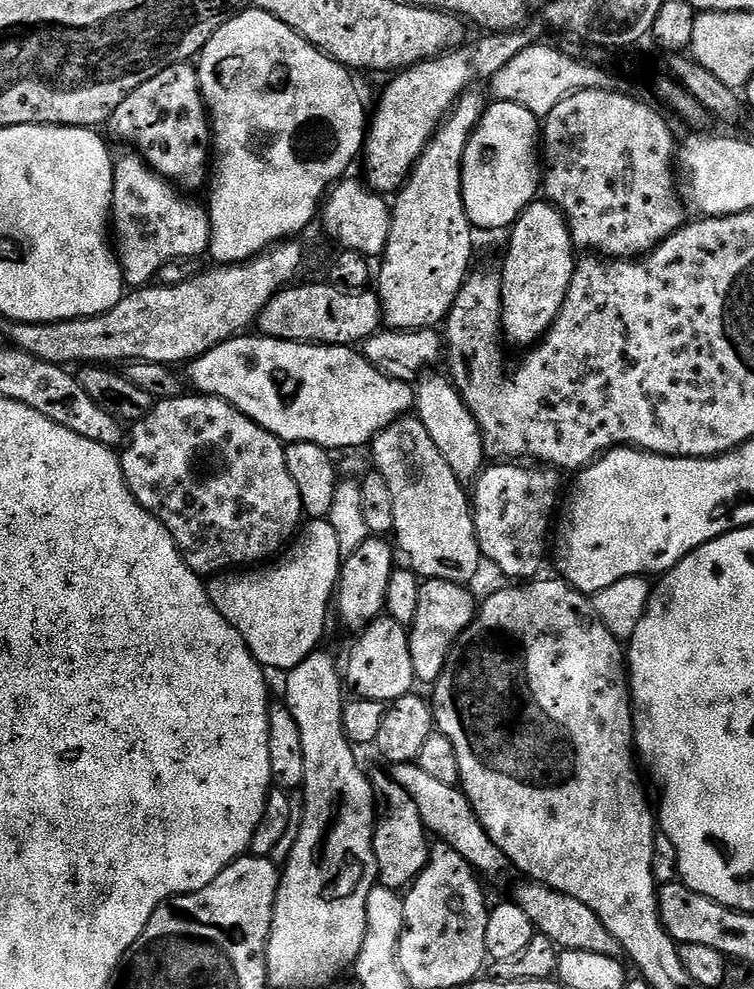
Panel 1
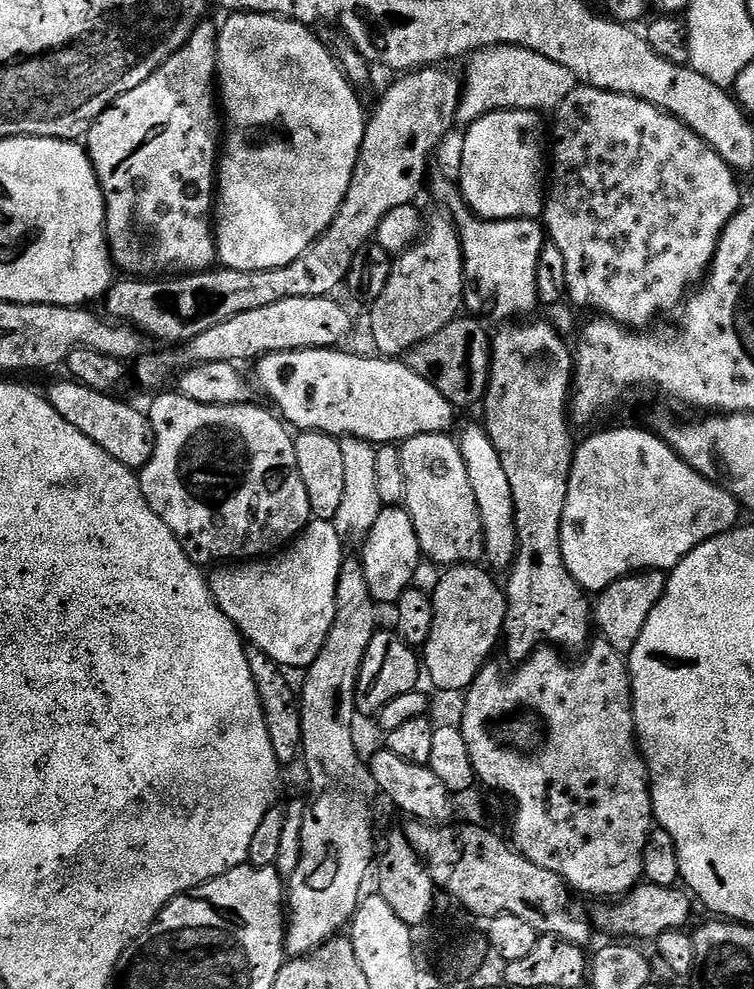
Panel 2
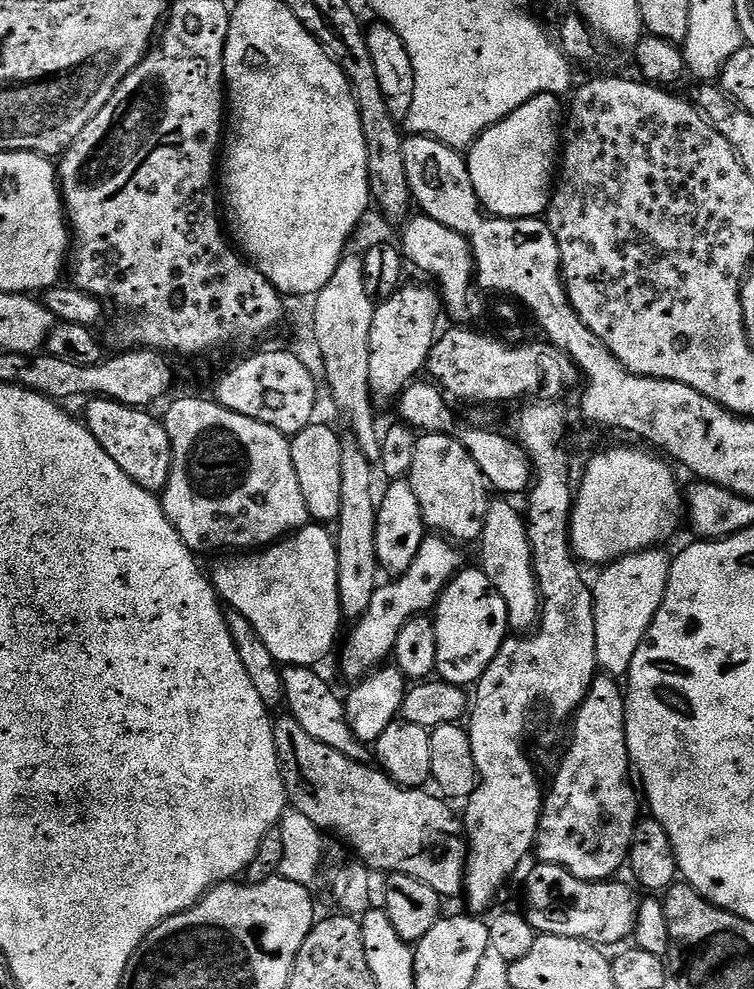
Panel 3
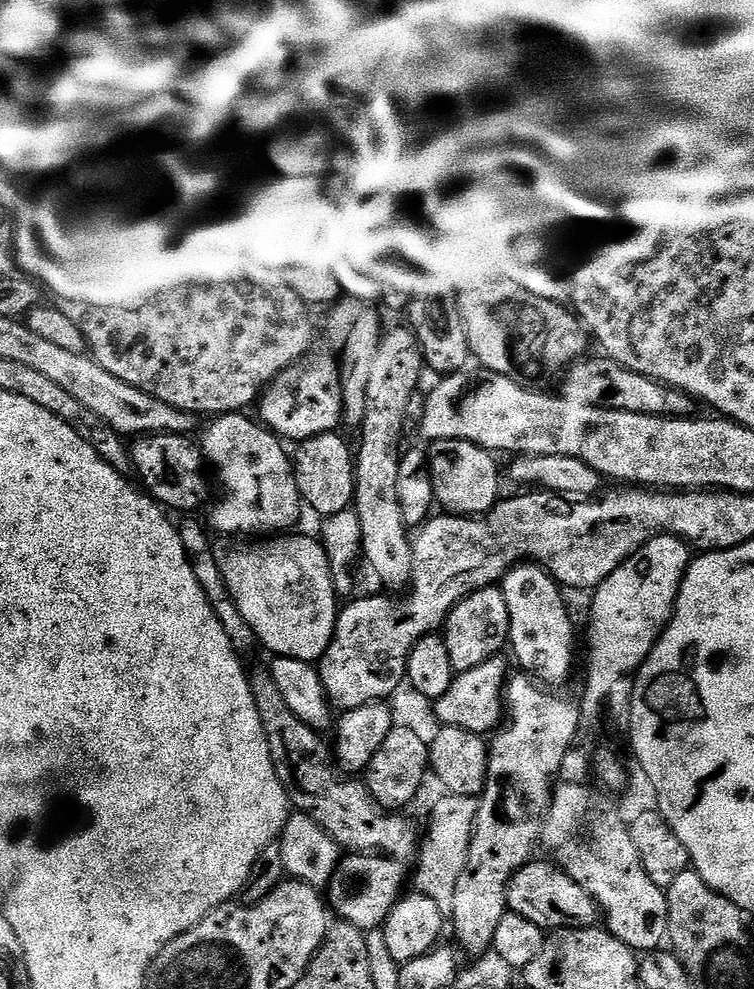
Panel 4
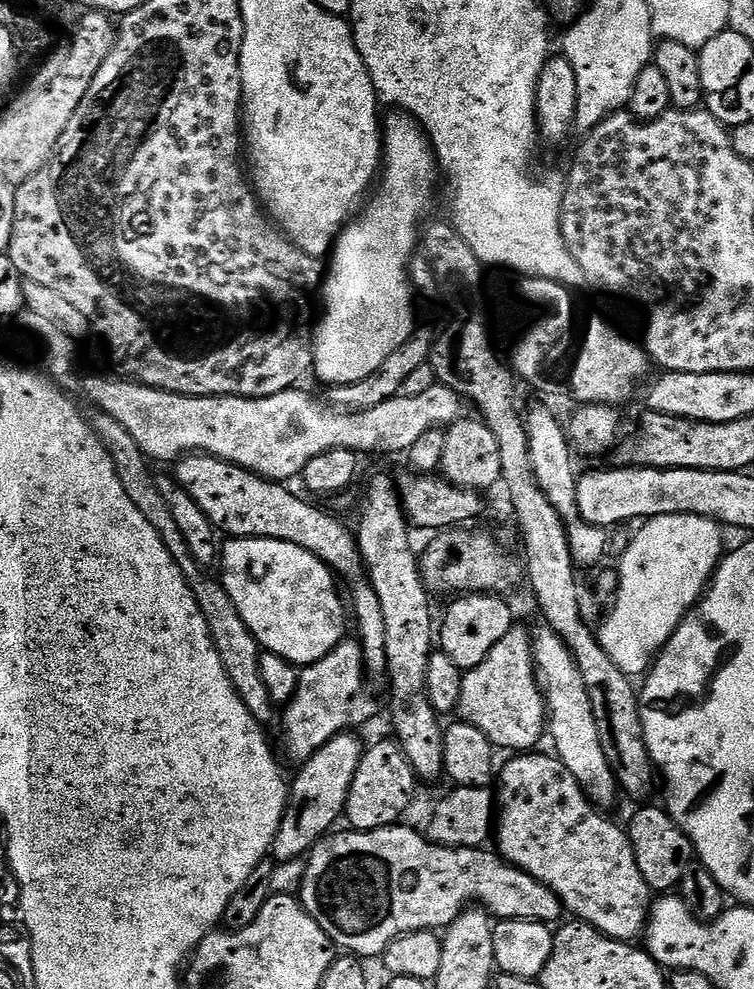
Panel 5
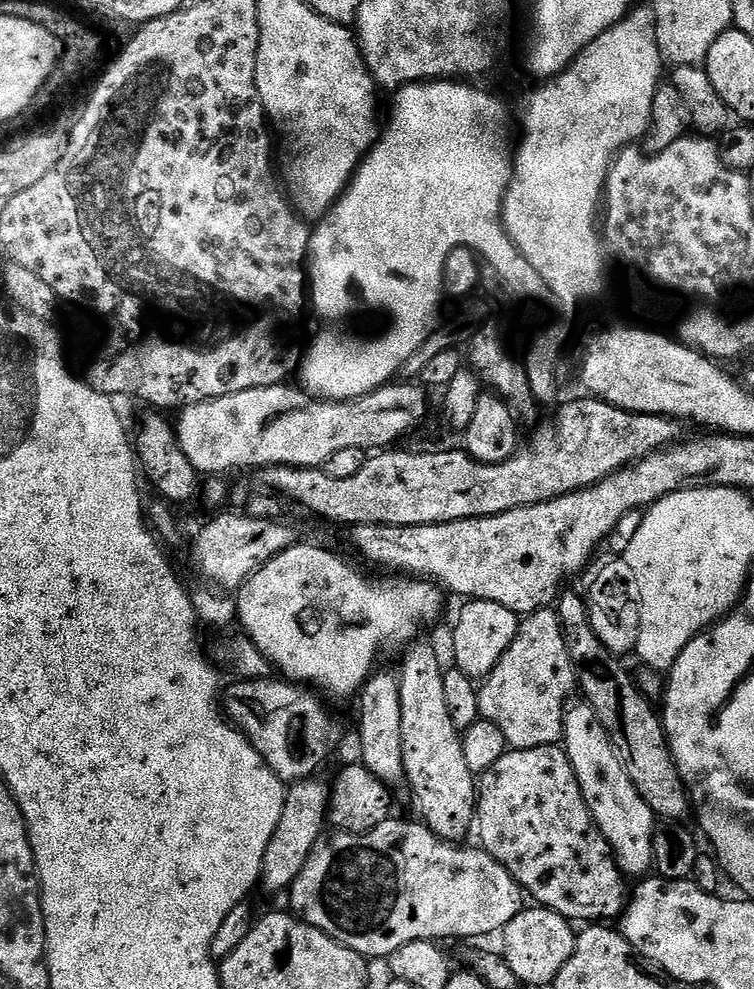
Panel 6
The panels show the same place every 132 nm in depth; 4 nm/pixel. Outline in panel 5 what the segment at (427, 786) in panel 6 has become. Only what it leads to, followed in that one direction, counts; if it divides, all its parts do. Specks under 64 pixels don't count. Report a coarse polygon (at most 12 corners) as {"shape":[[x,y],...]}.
{"shape":[[368,480],[355,538],[386,624],[395,739],[444,776],[426,694],[429,589],[397,485]]}

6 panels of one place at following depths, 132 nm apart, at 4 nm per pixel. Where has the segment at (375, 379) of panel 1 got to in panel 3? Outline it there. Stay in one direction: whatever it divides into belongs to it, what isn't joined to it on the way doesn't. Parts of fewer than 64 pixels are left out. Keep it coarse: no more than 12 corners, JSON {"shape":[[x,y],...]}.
{"shape":[[435,383],[400,395],[399,419],[424,434],[454,433],[489,489],[527,493],[532,462],[511,435],[460,428]]}

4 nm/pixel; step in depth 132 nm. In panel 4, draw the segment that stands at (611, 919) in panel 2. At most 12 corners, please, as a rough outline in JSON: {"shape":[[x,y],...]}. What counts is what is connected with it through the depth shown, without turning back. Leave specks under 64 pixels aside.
{"shape":[[526,863],[509,909],[545,930],[593,927],[590,894],[555,863]]}

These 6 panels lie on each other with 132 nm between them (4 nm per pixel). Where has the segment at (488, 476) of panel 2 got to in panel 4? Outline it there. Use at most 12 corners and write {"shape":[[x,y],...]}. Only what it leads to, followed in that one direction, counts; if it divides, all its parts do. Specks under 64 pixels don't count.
{"shape":[[521,562],[504,575],[510,649],[545,685],[571,674],[561,585]]}

